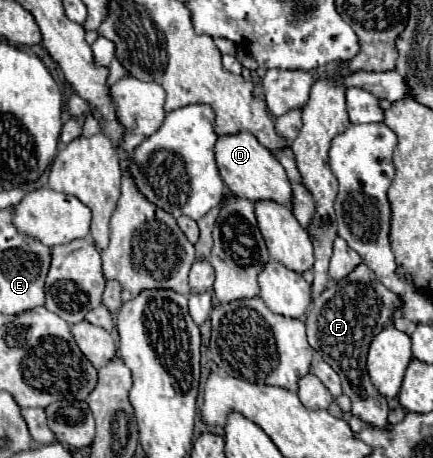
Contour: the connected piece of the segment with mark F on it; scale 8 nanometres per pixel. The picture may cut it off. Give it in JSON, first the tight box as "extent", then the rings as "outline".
{"extent":[307,262,401,428],"outline":[[[363,262],[341,282],[331,284],[315,302],[307,316],[307,336],[309,344],[323,356],[333,370],[341,376],[343,382],[343,394],[351,398],[351,412],[353,416],[383,428],[387,426],[387,414],[389,406],[387,400],[379,394],[379,390],[373,386],[369,374],[367,374],[367,350],[375,334],[381,332],[387,320],[391,320],[393,312],[401,308],[401,296],[387,290],[381,280],[365,266]]]}

